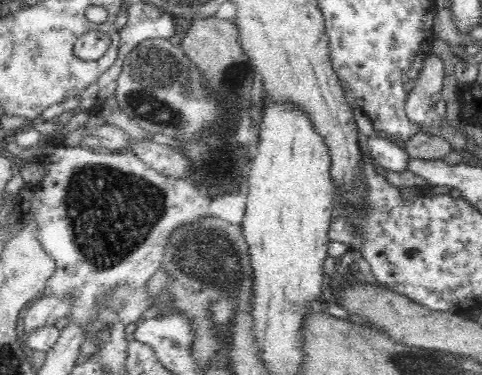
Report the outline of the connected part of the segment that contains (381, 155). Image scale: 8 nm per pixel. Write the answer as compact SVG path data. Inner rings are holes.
M372 134L367 141L370 154L379 166L389 171L409 171L407 161L410 156L402 149L399 144L393 143L389 138Z

